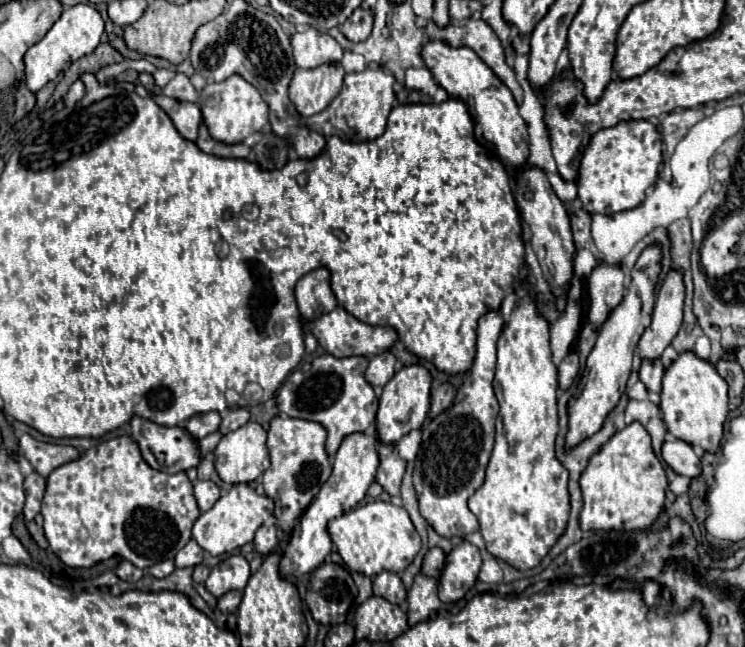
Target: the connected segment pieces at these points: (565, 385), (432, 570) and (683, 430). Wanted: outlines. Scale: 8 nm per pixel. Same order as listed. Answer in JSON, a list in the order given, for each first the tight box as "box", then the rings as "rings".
[{"box":[559,351,579,391],"rings":[[[573,351],[559,365],[559,387],[563,391],[569,389],[571,383],[573,383],[573,379],[577,377],[577,373],[579,373],[579,357],[577,357],[577,351]]]},{"box":[421,547,445,579],"rings":[[[433,547],[433,549],[429,549],[429,553],[423,559],[421,573],[427,575],[427,577],[437,579],[441,575],[441,571],[443,571],[443,565],[445,565],[445,553],[439,547]]]},{"box":[661,353,729,453],"rings":[[[681,353],[663,375],[661,413],[669,433],[689,445],[699,445],[707,453],[715,453],[723,439],[723,429],[729,413],[727,383],[715,367],[695,353]]]}]

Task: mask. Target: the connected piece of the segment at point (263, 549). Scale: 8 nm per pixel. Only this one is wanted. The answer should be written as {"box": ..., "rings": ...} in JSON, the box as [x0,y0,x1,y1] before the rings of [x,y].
{"box":[253,523,279,555],"rings":[[[265,523],[257,529],[255,537],[253,537],[253,545],[255,545],[255,551],[261,553],[261,555],[267,555],[271,553],[279,543],[279,533],[277,533],[277,527],[275,525],[269,525],[265,527]]]}

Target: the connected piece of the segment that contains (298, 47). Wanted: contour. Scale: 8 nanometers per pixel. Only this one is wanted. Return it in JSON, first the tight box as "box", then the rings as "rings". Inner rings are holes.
{"box":[291,27,343,69],"rings":[[[313,27],[295,33],[291,47],[295,63],[301,69],[315,69],[323,63],[339,63],[343,57],[343,47],[331,35],[321,33]]]}

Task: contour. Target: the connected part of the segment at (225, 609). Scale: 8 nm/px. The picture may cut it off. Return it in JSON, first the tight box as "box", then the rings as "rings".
{"box":[217,591,241,615],"rings":[[[229,591],[223,597],[219,597],[217,607],[219,607],[221,613],[229,615],[229,613],[235,613],[237,611],[237,605],[239,603],[241,603],[241,591]]]}

